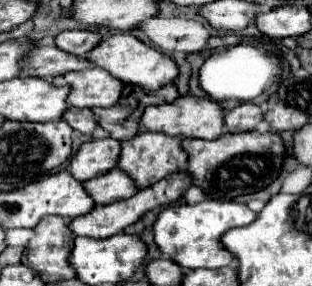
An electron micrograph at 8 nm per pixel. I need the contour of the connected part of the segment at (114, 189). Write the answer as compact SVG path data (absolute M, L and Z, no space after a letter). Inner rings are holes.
M118 167L90 181L84 181L82 185L86 185L86 191L90 191L90 197L94 197L96 205L106 205L106 203L114 203L120 199L128 199L138 191L134 181L126 177L126 173L122 173Z

